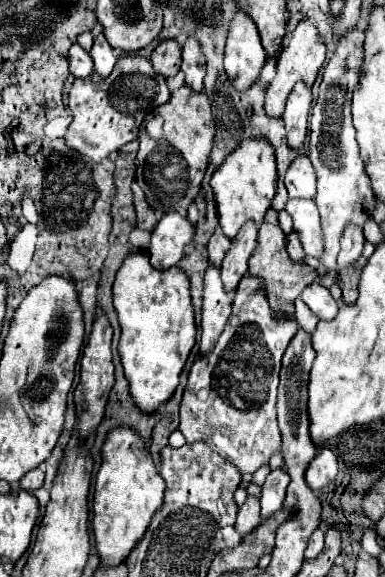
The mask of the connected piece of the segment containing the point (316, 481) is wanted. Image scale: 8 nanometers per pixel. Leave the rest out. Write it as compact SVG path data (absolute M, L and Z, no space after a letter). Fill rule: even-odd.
M322 447L318 451L318 455L310 461L308 469L306 469L306 483L310 489L322 489L324 485L328 485L338 473L338 459L336 455L328 449L328 447Z

